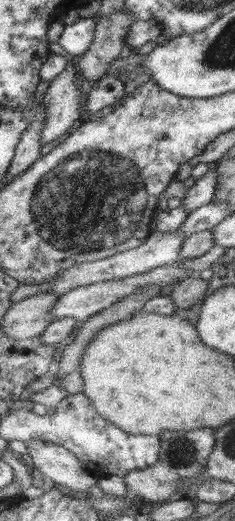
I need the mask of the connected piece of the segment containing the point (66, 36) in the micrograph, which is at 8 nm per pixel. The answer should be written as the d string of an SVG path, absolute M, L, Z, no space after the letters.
M94 18L80 19L78 23L63 27L58 42L71 54L83 55L95 39L98 21Z

